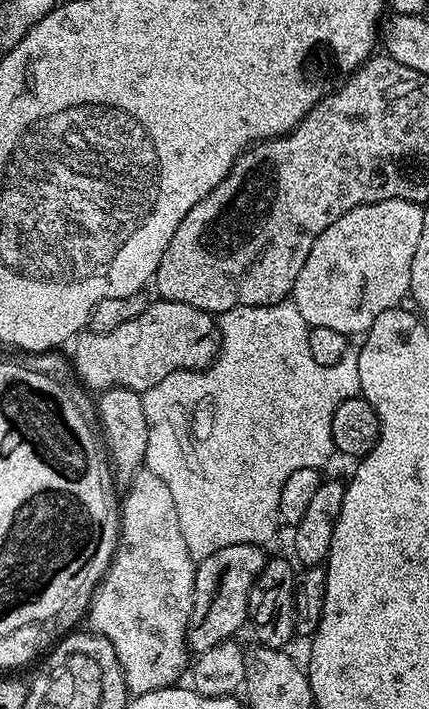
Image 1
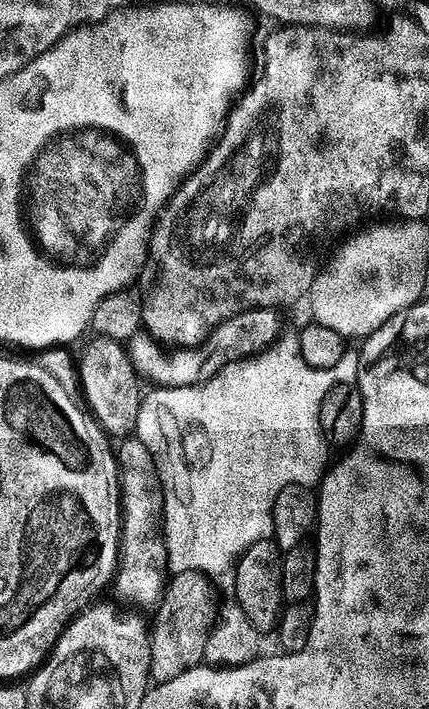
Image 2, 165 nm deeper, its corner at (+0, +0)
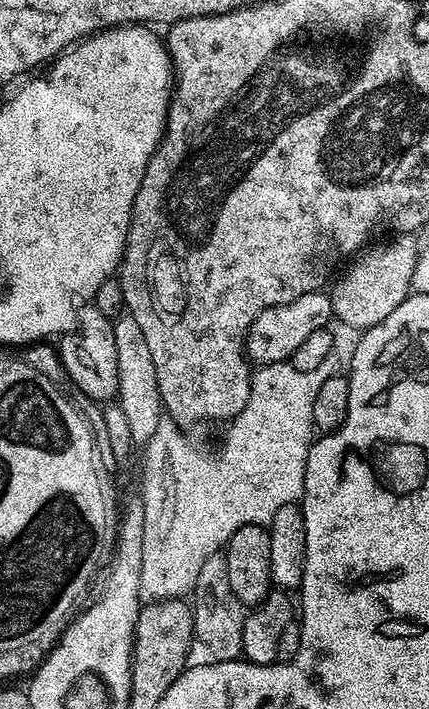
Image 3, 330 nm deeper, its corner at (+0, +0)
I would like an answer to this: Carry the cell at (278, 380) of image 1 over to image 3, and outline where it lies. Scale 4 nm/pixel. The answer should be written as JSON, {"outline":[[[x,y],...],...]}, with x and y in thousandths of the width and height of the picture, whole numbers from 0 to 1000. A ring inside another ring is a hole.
{"outline":[[[769,505],[741,516],[741,522],[730,525],[697,525],[676,511],[648,513],[618,513],[594,520],[587,533],[587,559],[578,563],[578,571],[559,580],[559,585],[538,594],[531,611],[522,615],[522,628],[513,632],[506,643],[492,643],[485,638],[464,638],[431,611],[413,604],[408,598],[385,597],[359,612],[359,618],[345,622],[340,636],[345,636],[345,661],[336,666],[336,752],[331,753],[331,821],[326,822],[326,845],[336,849],[371,849],[375,846],[408,846],[436,842],[455,832],[455,822],[462,821],[466,797],[471,797],[497,780],[510,780],[529,769],[531,762],[569,739],[622,740],[657,719],[657,714],[692,709],[709,698],[709,676],[713,674],[713,652],[718,650],[718,635],[732,625],[732,599],[727,585],[732,584],[732,560],[741,557],[741,550],[751,546],[751,539],[769,533],[786,523],[781,506]]]}

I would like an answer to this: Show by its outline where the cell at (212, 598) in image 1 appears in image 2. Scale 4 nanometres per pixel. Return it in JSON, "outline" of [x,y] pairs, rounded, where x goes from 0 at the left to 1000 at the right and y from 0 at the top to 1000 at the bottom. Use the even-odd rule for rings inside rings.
{"outline":[[[413,807],[389,819],[382,838],[361,859],[364,882],[350,886],[350,953],[371,962],[415,956],[473,932],[480,900],[506,879],[503,829],[480,807]]]}

